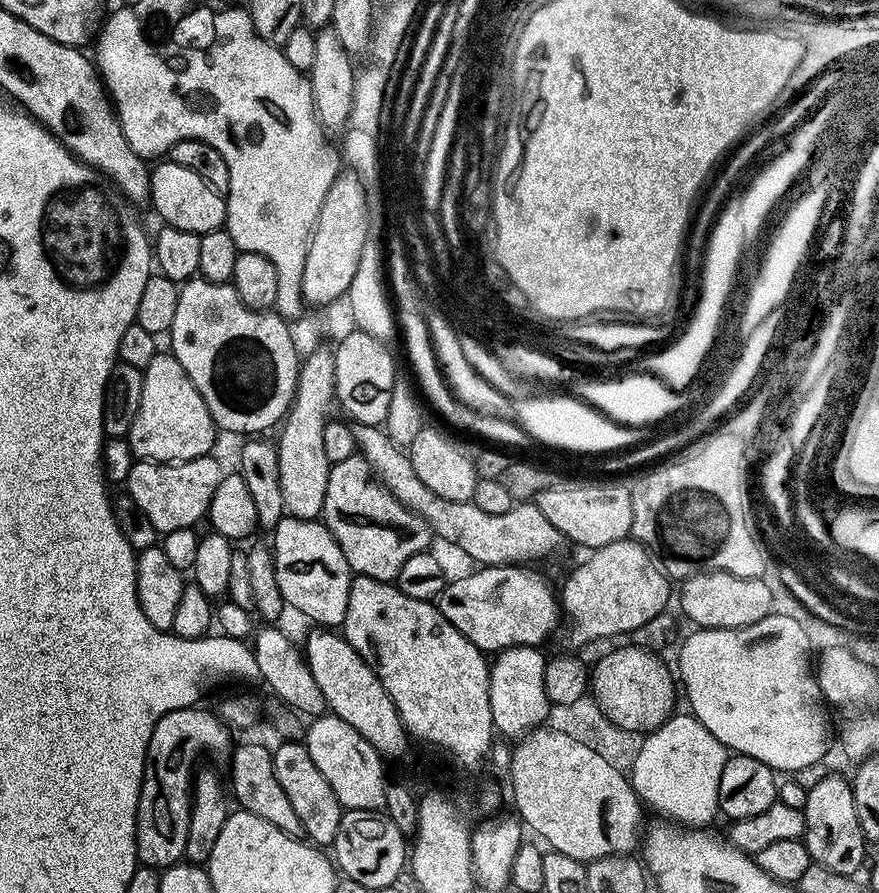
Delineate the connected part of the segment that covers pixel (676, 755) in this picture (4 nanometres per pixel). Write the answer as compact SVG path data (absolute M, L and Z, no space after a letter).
M673 714L661 727L647 733L640 741L638 758L630 761L630 783L636 795L645 805L648 804L656 812L661 812L661 817L672 822L679 822L693 829L708 826L712 819L717 819L720 807L718 806L718 782L722 782L722 770L726 766L730 752L724 747L702 722L691 714L679 716Z

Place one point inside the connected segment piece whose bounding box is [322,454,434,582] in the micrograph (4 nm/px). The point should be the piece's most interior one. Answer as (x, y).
(378, 534)

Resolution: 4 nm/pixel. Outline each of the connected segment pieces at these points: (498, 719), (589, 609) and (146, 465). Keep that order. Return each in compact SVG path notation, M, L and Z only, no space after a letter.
M539 647L505 648L491 661L490 678L490 714L492 727L497 733L511 738L519 738L533 728L541 727L547 721L548 695L544 685L544 666L546 656Z
M615 540L587 555L588 561L569 574L564 596L562 592L562 612L572 623L568 628L570 643L588 644L591 640L604 640L623 632L630 634L642 626L642 622L650 622L650 618L669 607L668 599L674 596L673 585L653 553L639 540Z
M215 455L199 456L196 460L153 462L137 459L128 474L126 487L135 509L149 519L157 533L191 528L209 515L212 499L220 485L222 469Z

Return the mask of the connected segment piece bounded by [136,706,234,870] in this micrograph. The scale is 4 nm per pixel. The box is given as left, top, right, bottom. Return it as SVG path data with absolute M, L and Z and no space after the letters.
M204 706L167 712L154 726L136 815L136 858L141 865L163 870L181 863L192 813L192 763L203 748L208 752L227 753L234 744L231 735L219 715L215 711L207 712Z

